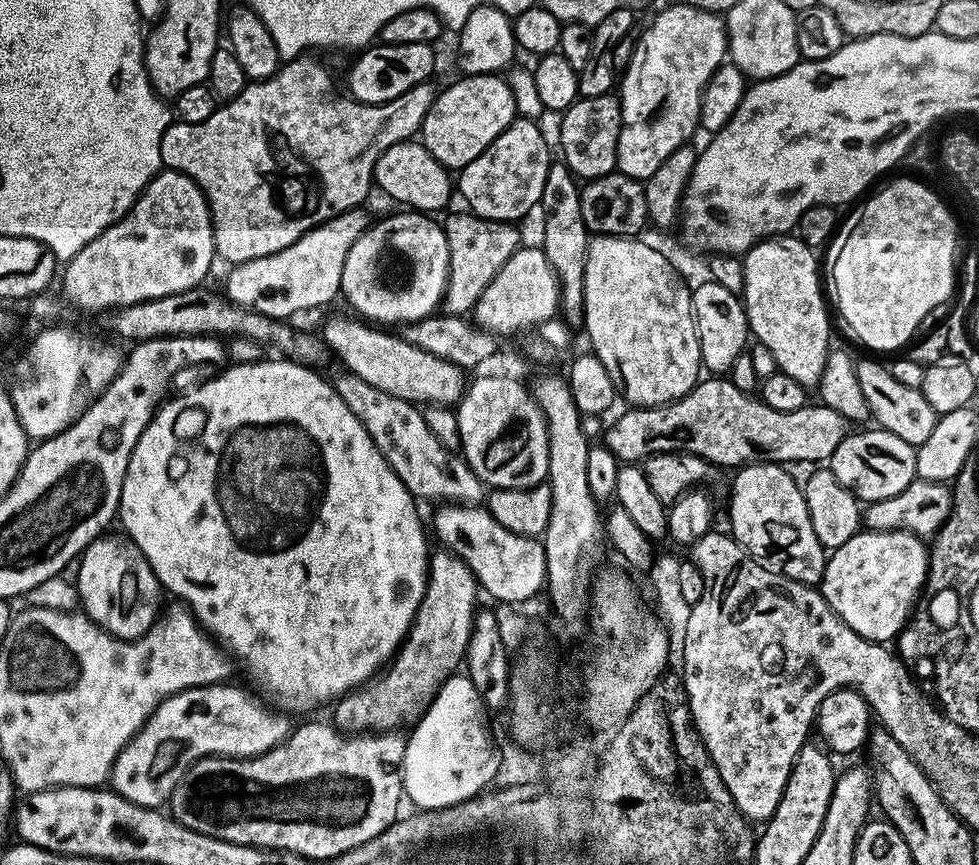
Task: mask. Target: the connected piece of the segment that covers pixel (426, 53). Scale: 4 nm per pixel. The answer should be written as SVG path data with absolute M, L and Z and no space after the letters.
M410 42L410 46L377 43L365 47L348 72L347 91L352 99L363 104L390 102L398 98L398 94L406 94L406 90L433 79L435 54L433 45L422 42Z

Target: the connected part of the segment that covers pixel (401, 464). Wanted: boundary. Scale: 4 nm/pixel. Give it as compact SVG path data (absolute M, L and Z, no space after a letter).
M341 371L341 376L331 377L330 383L337 394L346 402L350 414L362 422L366 434L374 442L374 446L386 458L390 470L402 478L406 490L413 496L435 502L449 504L479 505L486 496L486 485L474 474L474 470L463 455L453 449L442 446L434 434L430 434L430 426L426 426L424 413L415 403L394 398L394 394L386 394L386 390L378 390L378 386L370 386L370 382L362 382L353 372Z

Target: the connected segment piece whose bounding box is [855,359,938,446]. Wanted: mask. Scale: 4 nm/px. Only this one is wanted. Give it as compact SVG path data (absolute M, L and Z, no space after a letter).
M876 360L855 361L856 373L858 374L858 383L862 385L862 394L872 411L871 419L879 427L890 434L898 434L902 442L918 446L926 442L926 438L932 436L932 431L936 425L938 414L930 402L914 386L905 386L903 382L898 382L894 378L891 367L887 363L879 364Z

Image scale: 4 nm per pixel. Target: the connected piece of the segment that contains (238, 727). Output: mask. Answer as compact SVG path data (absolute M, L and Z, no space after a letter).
M221 682L207 684L201 688L187 688L178 694L167 696L154 709L144 727L118 754L112 767L111 787L138 806L160 808L171 801L172 791L197 760L203 760L205 756L233 756L243 760L246 756L260 756L263 752L278 746L290 735L287 720L289 717L275 707L264 708L265 701L255 691L252 692L247 692L244 688L235 688L232 682Z

